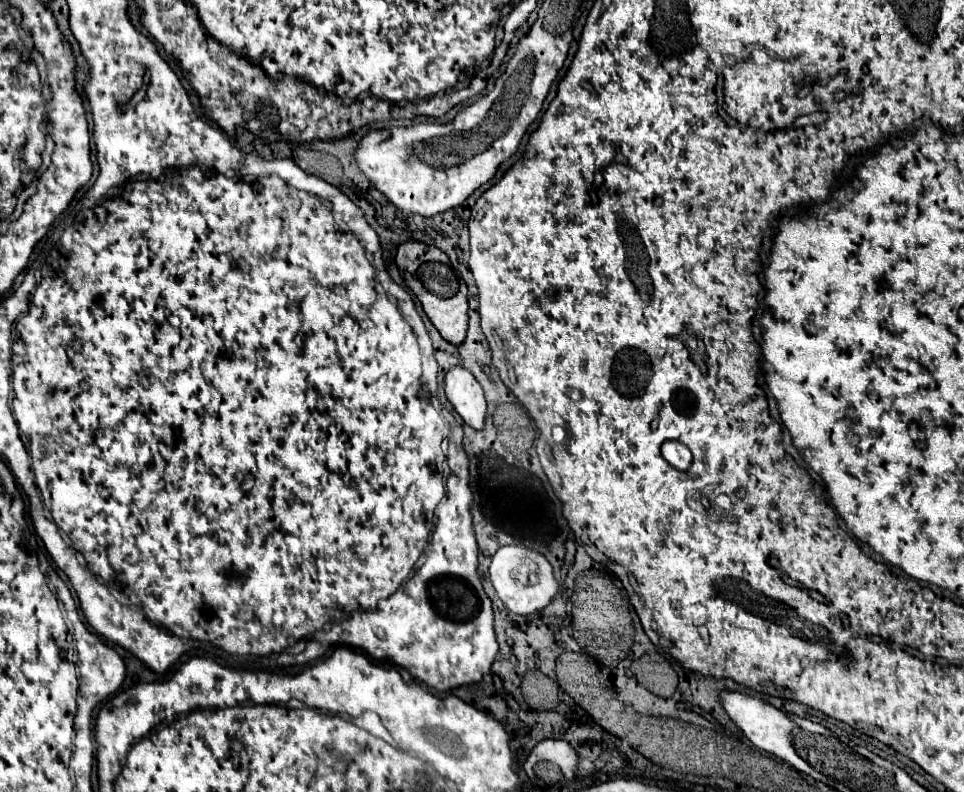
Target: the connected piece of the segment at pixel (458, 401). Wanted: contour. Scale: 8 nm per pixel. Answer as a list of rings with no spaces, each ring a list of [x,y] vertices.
[[[451,368],[445,376],[445,394],[461,418],[475,430],[483,430],[487,400],[481,384],[465,368]]]

